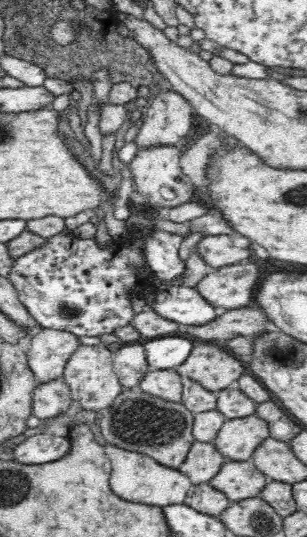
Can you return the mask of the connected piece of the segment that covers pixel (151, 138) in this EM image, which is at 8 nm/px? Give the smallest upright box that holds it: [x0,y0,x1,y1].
[135,90,193,146]

